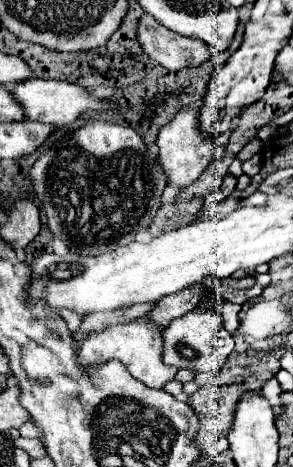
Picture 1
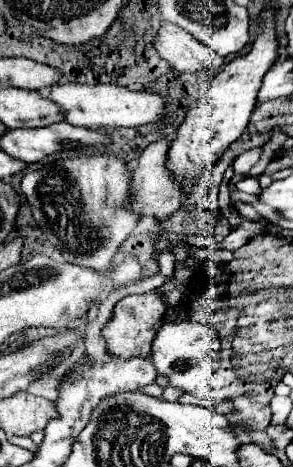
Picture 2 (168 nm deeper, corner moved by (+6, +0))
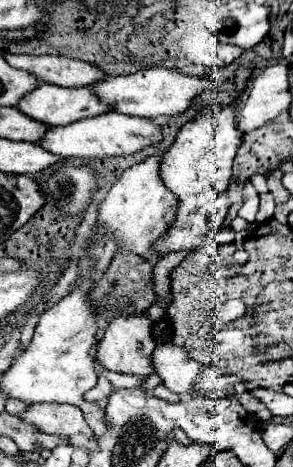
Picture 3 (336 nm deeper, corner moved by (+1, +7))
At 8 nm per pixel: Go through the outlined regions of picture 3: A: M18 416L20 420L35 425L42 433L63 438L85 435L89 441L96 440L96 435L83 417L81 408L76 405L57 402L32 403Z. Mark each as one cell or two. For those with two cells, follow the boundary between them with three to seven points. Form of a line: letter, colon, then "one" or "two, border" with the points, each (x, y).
A: one

